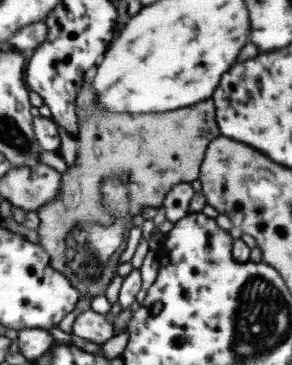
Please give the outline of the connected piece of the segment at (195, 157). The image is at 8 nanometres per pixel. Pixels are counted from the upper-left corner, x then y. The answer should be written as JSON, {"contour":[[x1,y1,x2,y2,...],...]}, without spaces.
{"contour":[[92,72,87,75,77,98,80,132,76,139,75,165,63,172,58,194,37,210,40,222,36,231,38,243,51,256,51,265,65,274,81,294,88,293,93,297,106,292,118,270,120,253,126,250,128,232,133,227,131,217,146,206,160,210,174,186,199,179,209,144,221,135,221,130,213,99,203,100,191,107,180,107,178,111,139,115,110,112,99,108,99,95,91,80]]}

